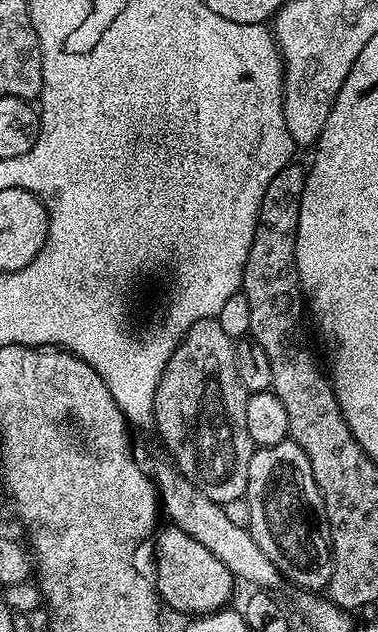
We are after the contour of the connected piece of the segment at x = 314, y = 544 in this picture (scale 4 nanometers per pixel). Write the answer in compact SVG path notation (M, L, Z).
M290 441L256 447L249 461L245 498L251 518L249 530L261 553L277 565L286 582L288 579L296 583L307 593L322 592L331 576L331 537L323 498L307 454Z

